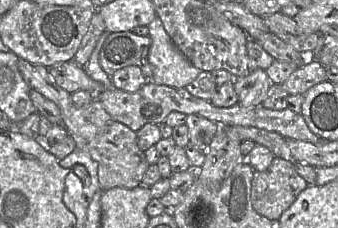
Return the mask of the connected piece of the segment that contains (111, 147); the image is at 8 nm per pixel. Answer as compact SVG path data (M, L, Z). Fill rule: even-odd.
M19 58L18 69L24 81L32 89L39 91L59 107L64 127L75 141L76 147L88 152L97 162L99 185L102 191L115 187L133 189L141 185L142 178L150 164L137 144L136 132L114 120L96 99L87 107L77 107L72 101L72 94L55 82L48 72L48 67Z

